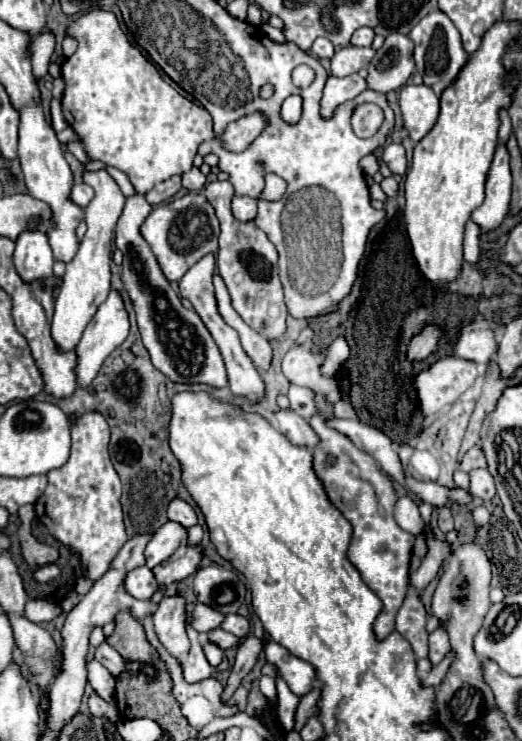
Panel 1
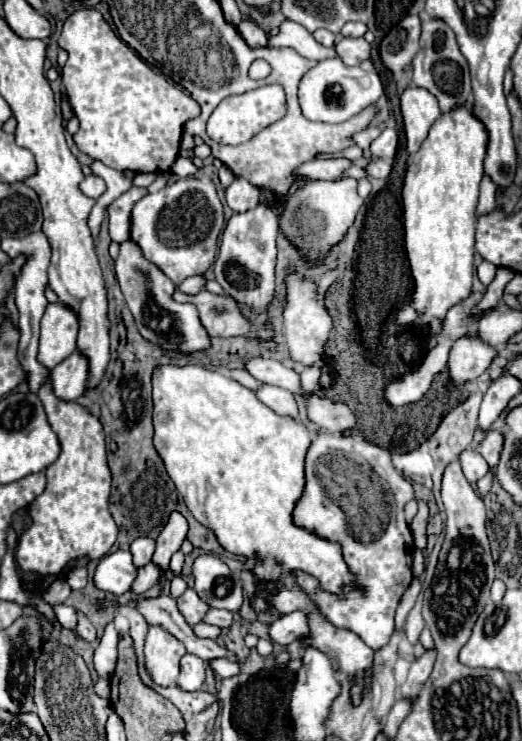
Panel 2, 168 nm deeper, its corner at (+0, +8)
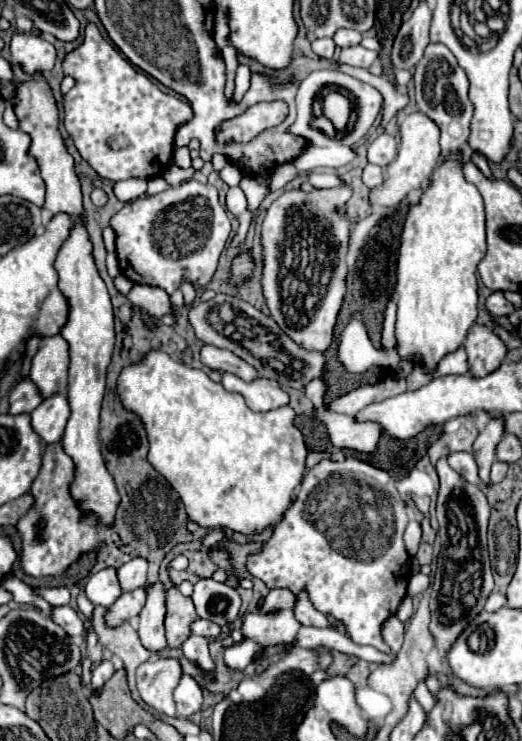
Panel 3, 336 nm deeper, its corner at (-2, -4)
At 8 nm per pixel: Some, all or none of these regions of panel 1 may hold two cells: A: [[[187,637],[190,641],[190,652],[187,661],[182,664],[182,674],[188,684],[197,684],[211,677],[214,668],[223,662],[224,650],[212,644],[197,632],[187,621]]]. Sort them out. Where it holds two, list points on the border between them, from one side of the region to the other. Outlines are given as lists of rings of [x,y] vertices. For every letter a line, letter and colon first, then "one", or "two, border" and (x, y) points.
A: two, border (201, 637), (204, 657), (213, 668)

